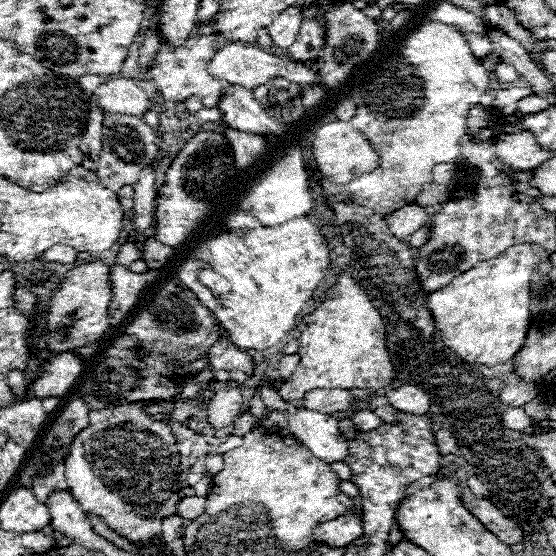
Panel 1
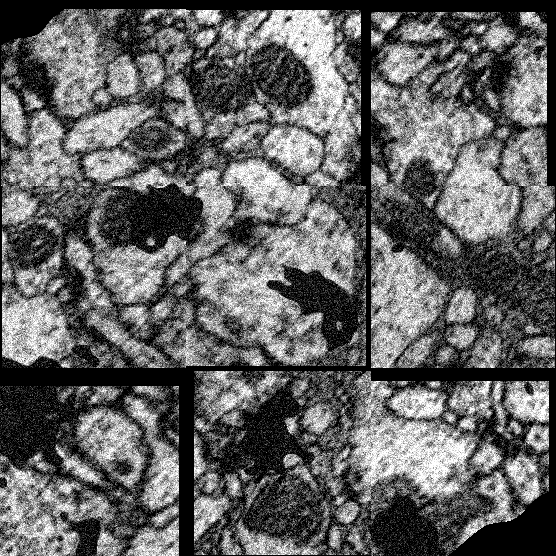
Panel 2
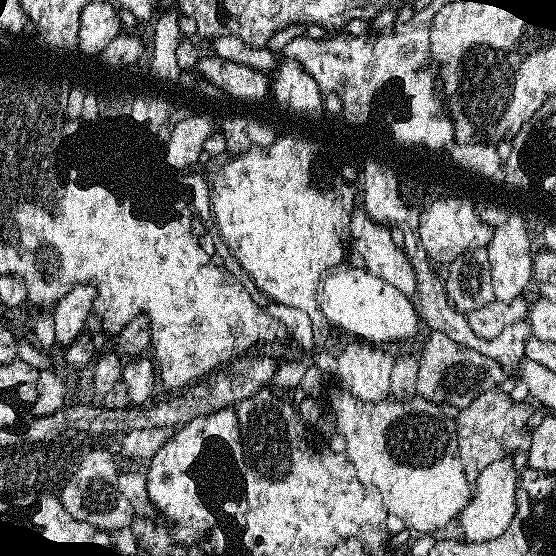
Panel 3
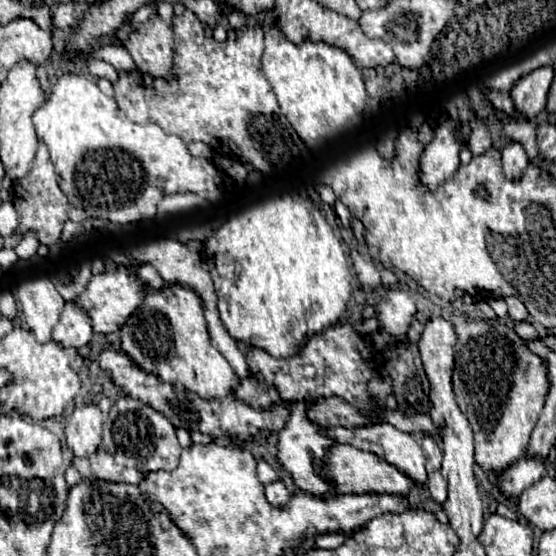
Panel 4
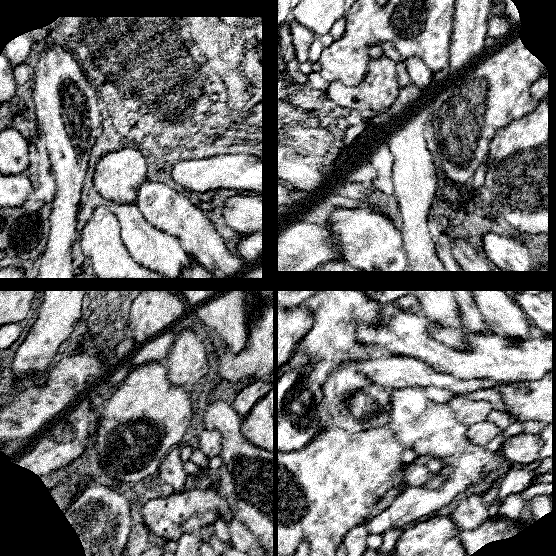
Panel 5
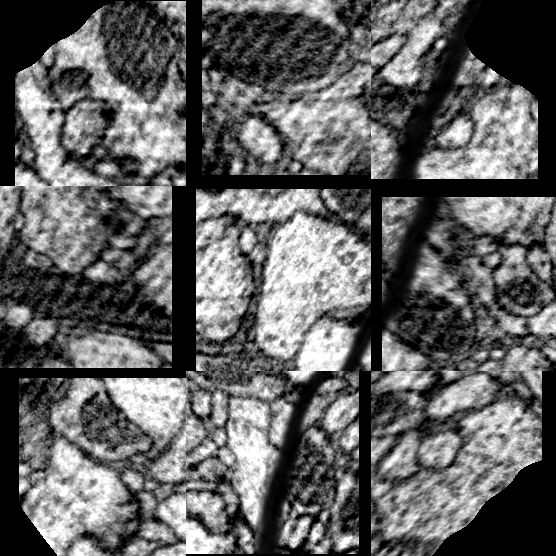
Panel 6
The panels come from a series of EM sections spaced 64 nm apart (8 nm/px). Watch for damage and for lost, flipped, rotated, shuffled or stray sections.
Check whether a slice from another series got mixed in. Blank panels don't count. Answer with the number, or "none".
5

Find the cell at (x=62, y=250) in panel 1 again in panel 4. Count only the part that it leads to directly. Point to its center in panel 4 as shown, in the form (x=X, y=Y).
(x=277, y=494)

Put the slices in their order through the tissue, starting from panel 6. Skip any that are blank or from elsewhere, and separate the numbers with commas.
6, 1, 2, 4, 3

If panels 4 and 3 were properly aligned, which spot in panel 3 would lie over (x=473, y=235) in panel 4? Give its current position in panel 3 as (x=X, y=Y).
(x=71, y=212)

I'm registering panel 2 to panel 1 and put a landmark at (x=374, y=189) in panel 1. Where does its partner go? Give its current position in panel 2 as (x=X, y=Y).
(x=336, y=164)

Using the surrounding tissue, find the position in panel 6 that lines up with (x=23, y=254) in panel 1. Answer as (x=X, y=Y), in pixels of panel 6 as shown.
(x=483, y=109)

